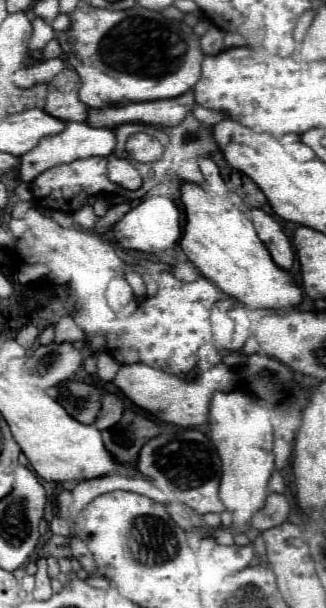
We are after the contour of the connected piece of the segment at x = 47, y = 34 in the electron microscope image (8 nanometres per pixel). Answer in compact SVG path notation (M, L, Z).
M36 18L32 22L34 26L34 32L32 32L32 38L30 38L30 44L28 44L28 52L30 52L30 60L34 62L40 62L42 60L42 48L54 38L54 30L48 22Z

